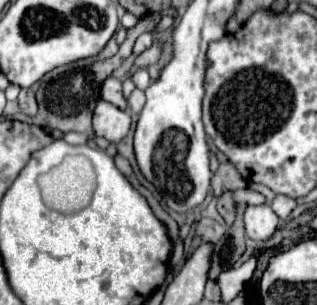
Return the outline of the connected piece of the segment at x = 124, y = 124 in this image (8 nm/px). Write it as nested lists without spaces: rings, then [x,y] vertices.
[[[100,100],[94,108],[94,132],[96,136],[104,136],[110,142],[118,144],[126,138],[130,130],[130,114],[126,110],[120,110],[118,106],[112,106],[106,100]]]

